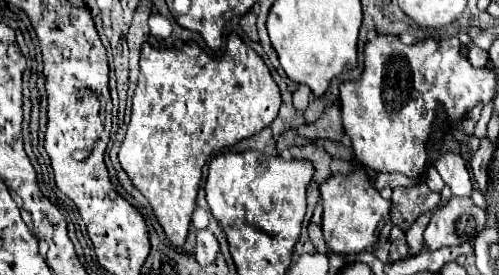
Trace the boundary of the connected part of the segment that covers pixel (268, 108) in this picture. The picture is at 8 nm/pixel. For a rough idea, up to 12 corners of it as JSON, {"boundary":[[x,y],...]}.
{"boundary":[[238,35],[142,47],[118,159],[172,245],[280,89]]}

